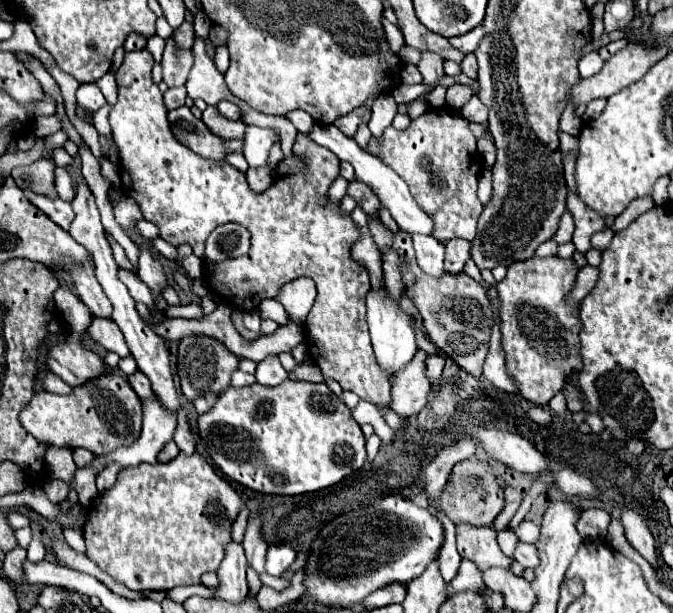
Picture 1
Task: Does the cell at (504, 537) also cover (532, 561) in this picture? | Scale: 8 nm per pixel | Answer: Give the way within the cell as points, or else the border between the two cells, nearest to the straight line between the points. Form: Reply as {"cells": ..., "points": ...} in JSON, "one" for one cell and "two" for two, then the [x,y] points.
{"cells":"two","points":[[513,559],[514,550],[518,547],[518,544],[520,542]]}

